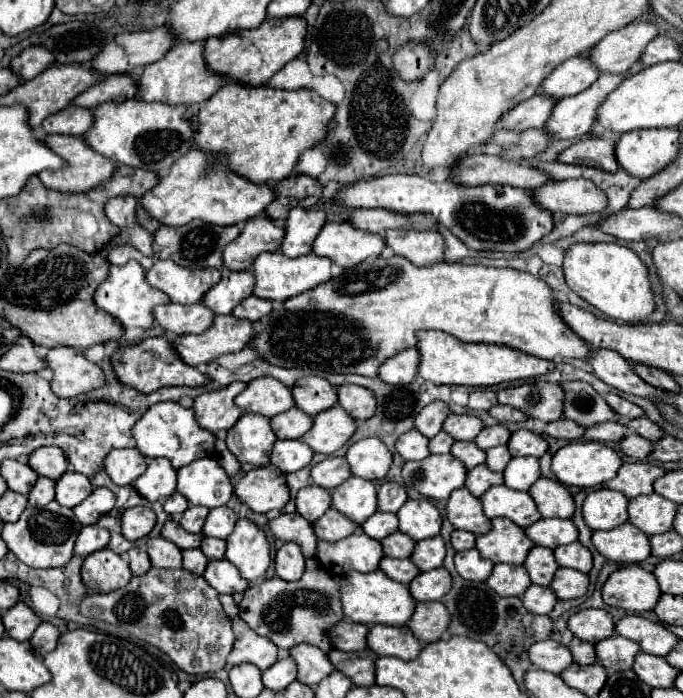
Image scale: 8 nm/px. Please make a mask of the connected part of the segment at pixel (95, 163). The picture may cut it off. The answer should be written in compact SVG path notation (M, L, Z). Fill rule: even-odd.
M47 135L43 139L57 155L61 155L67 161L67 167L59 169L59 171L43 171L39 175L39 179L43 181L45 187L51 187L53 191L61 191L61 193L87 193L95 187L99 187L101 183L109 181L115 173L115 165L111 159L97 155L97 151L93 151L83 137L67 137L67 135Z

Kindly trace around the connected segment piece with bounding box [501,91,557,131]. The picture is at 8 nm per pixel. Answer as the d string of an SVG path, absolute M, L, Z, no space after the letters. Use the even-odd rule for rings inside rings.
M539 91L535 97L519 103L513 111L503 115L501 123L507 129L515 129L515 131L525 131L531 127L543 127L547 123L547 119L551 117L555 101L557 99L551 99Z

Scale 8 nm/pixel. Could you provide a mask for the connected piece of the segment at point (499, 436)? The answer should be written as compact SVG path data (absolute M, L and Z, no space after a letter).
M503 425L485 427L485 429L481 429L481 433L475 437L475 443L477 443L479 449L487 451L487 449L497 447L497 445L507 445L509 435L511 435L511 433L509 433Z

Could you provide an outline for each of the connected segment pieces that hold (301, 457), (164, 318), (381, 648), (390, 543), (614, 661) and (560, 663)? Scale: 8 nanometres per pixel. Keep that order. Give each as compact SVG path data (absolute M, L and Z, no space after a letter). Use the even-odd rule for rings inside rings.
M275 441L271 451L271 465L277 467L281 473L293 473L311 463L313 451L303 441Z
M169 303L155 307L155 319L165 329L167 335L181 337L189 333L199 335L207 331L213 325L215 313L203 303L195 303L195 305Z
M373 625L367 633L367 647L378 656L394 656L405 661L415 659L421 651L421 643L405 625L403 627Z
M395 531L395 533L391 533L389 537L385 537L385 539L381 541L381 545L383 545L383 553L385 553L387 557L405 559L405 557L411 555L411 551L413 551L413 547L415 547L415 541L413 541L411 537L407 537L405 533Z
M611 635L599 643L595 643L597 663L601 663L607 671L625 671L631 669L633 657L637 655L639 645L619 635Z
M551 639L533 643L529 647L529 661L537 669L551 671L551 673L561 673L563 669L567 669L573 663L569 649L557 641L551 641Z

